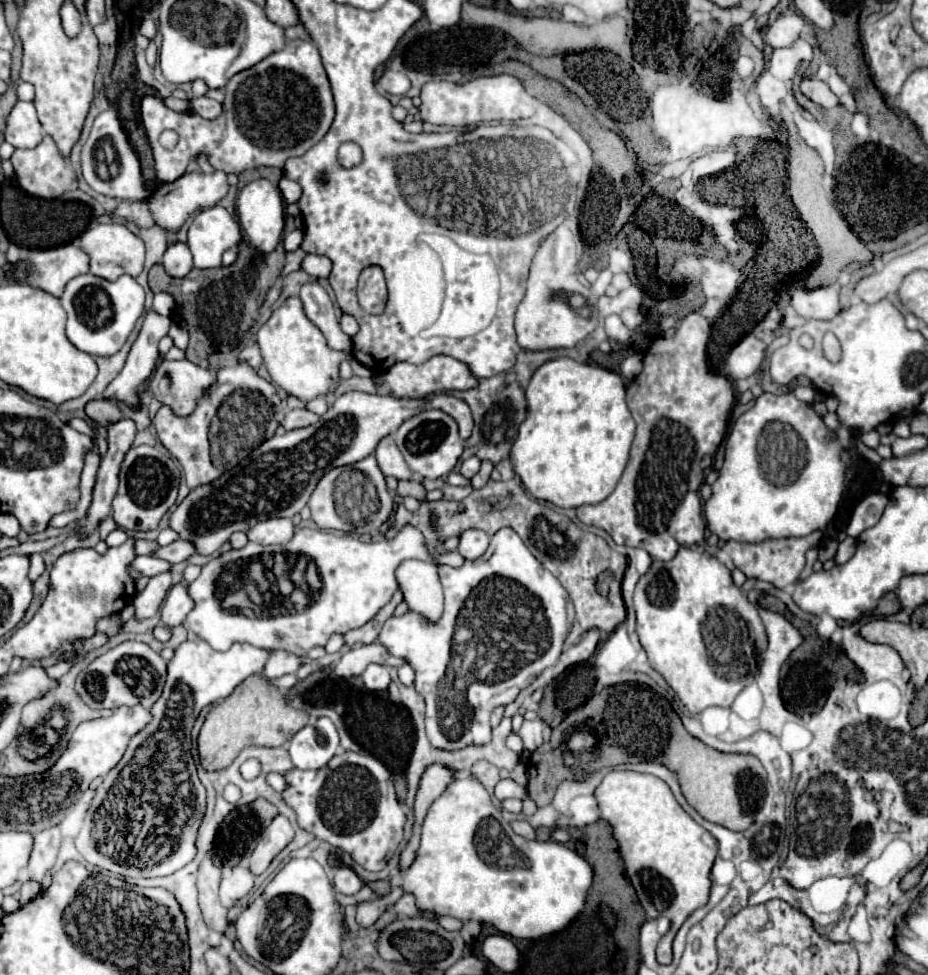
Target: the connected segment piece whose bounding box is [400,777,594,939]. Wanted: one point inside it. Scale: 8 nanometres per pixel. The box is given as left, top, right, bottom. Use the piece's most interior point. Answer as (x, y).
(527, 889)

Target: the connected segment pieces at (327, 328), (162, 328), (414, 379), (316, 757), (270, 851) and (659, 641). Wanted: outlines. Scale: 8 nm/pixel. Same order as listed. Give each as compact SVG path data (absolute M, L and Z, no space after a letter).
M306 283L300 289L300 301L304 305L306 317L326 337L328 347L334 351L342 351L346 355L352 355L352 339L346 333L342 333L328 293L318 283Z
M156 311L146 313L140 335L128 353L126 365L120 375L108 385L104 397L136 403L136 395L144 391L144 381L150 377L160 359L158 341L168 333L168 327L170 317L164 317Z
M436 355L422 365L398 361L386 373L378 375L376 379L380 383L388 385L388 389L394 397L426 397L430 393L442 393L442 391L454 391L454 389L464 391L464 389L470 389L476 385L476 377L468 371L468 367L448 355Z
M320 717L320 719L316 719L314 725L302 727L302 729L290 739L288 751L290 751L292 763L294 763L298 769L322 769L322 767L328 765L328 761L336 755L338 745L340 745L340 737L338 737L338 731L336 731L334 723L332 723L328 717Z
M276 815L268 829L262 833L252 857L250 857L250 871L254 875L262 875L272 859L294 839L294 829L284 815Z
M684 547L684 549L680 549L680 553L676 553L676 557L672 561L654 561L650 571L646 575L642 575L638 585L636 585L636 591L634 591L634 609L636 609L636 621L638 621L636 631L638 631L638 637L640 637L640 643L642 643L644 651L648 655L650 665L666 679L666 683L674 689L674 693L686 705L686 709L690 713L700 713L700 711L704 711L708 707L730 707L734 697L750 681L754 681L760 657L762 657L762 653L768 647L768 633L766 633L766 627L764 627L764 623L762 623L762 619L758 615L758 607L754 603L750 603L750 599L740 591L740 587L734 585L732 571L726 565L722 565L714 555L702 553L702 551L692 551L692 549Z

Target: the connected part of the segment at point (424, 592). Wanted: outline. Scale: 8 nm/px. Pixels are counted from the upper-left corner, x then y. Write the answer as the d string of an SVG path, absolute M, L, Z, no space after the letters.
M410 559L396 569L396 581L410 611L422 615L428 623L438 623L442 617L442 585L438 569L430 561Z

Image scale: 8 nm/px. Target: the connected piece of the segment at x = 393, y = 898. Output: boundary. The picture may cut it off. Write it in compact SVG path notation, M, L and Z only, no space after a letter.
M394 889L392 893L380 897L380 899L376 899L376 901L368 901L368 903L358 905L358 913L356 913L358 925L362 925L362 927L374 925L374 923L380 919L380 915L388 909L388 905L394 905L394 903L402 897L402 893L404 893L402 889Z

